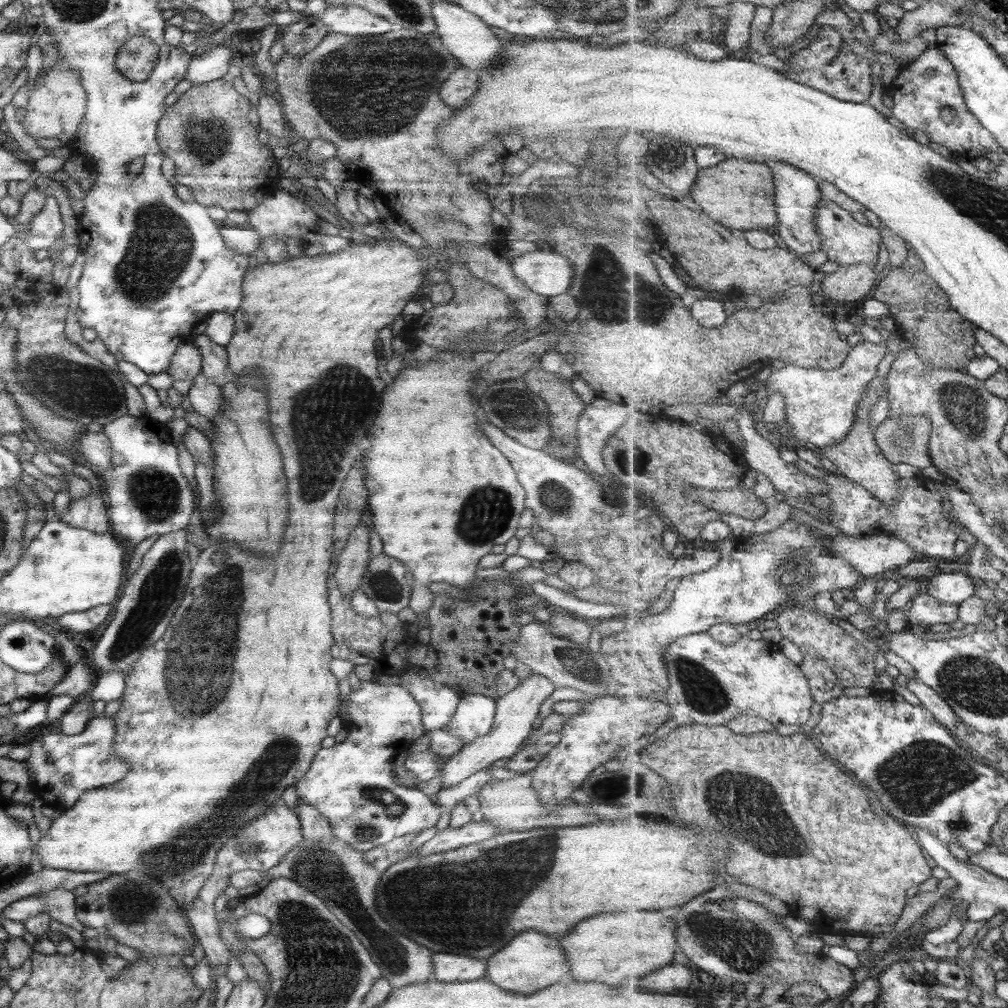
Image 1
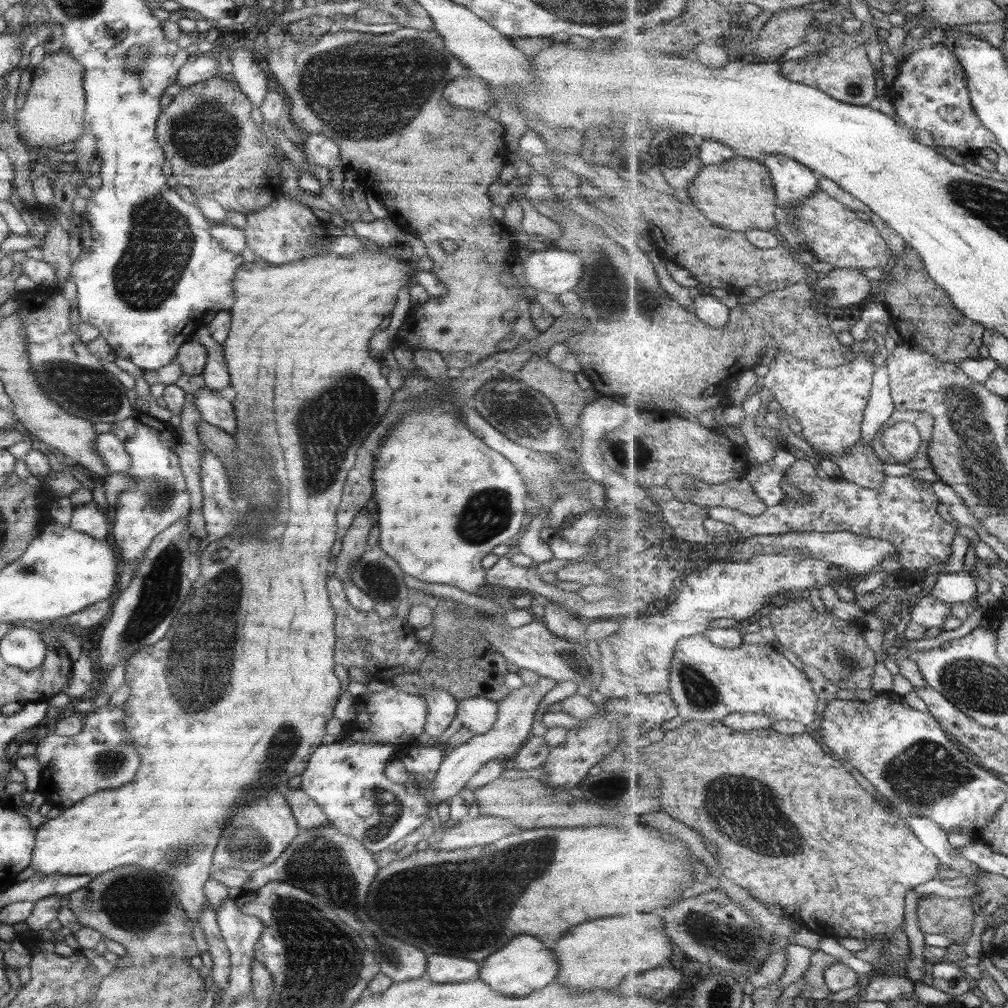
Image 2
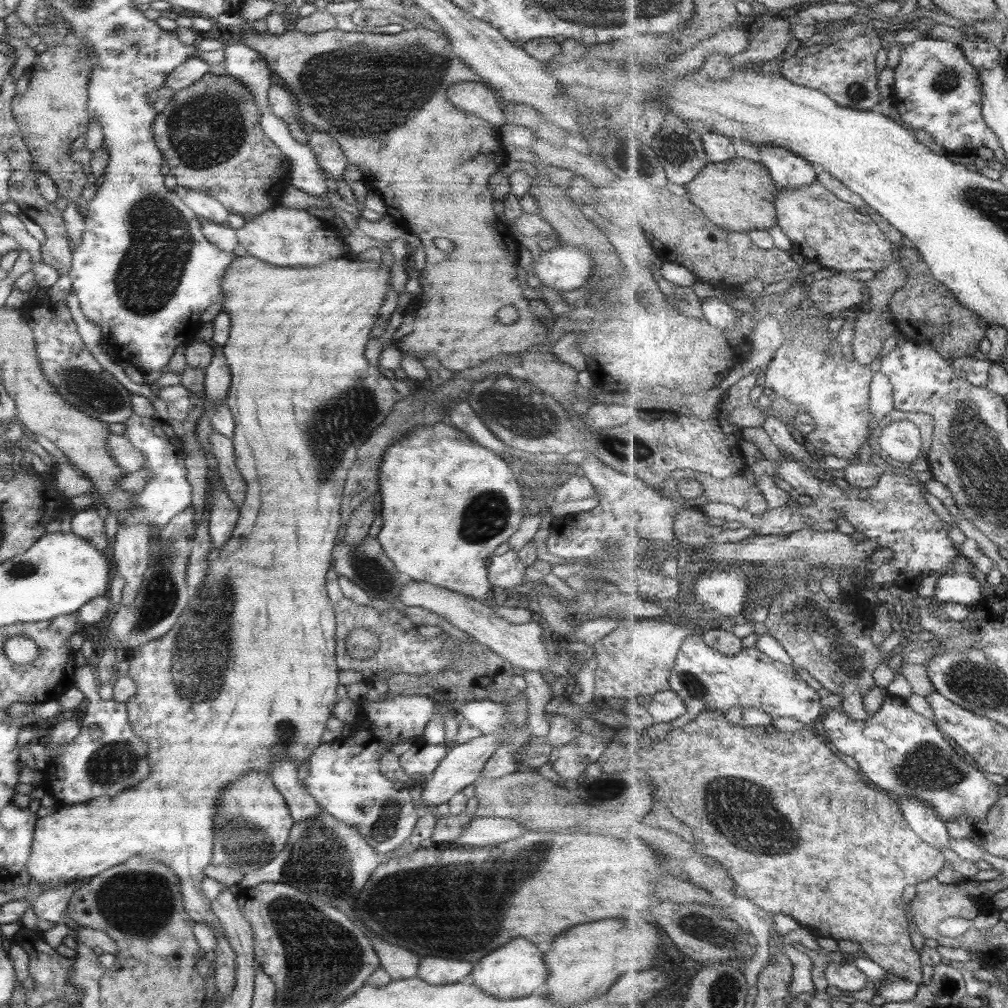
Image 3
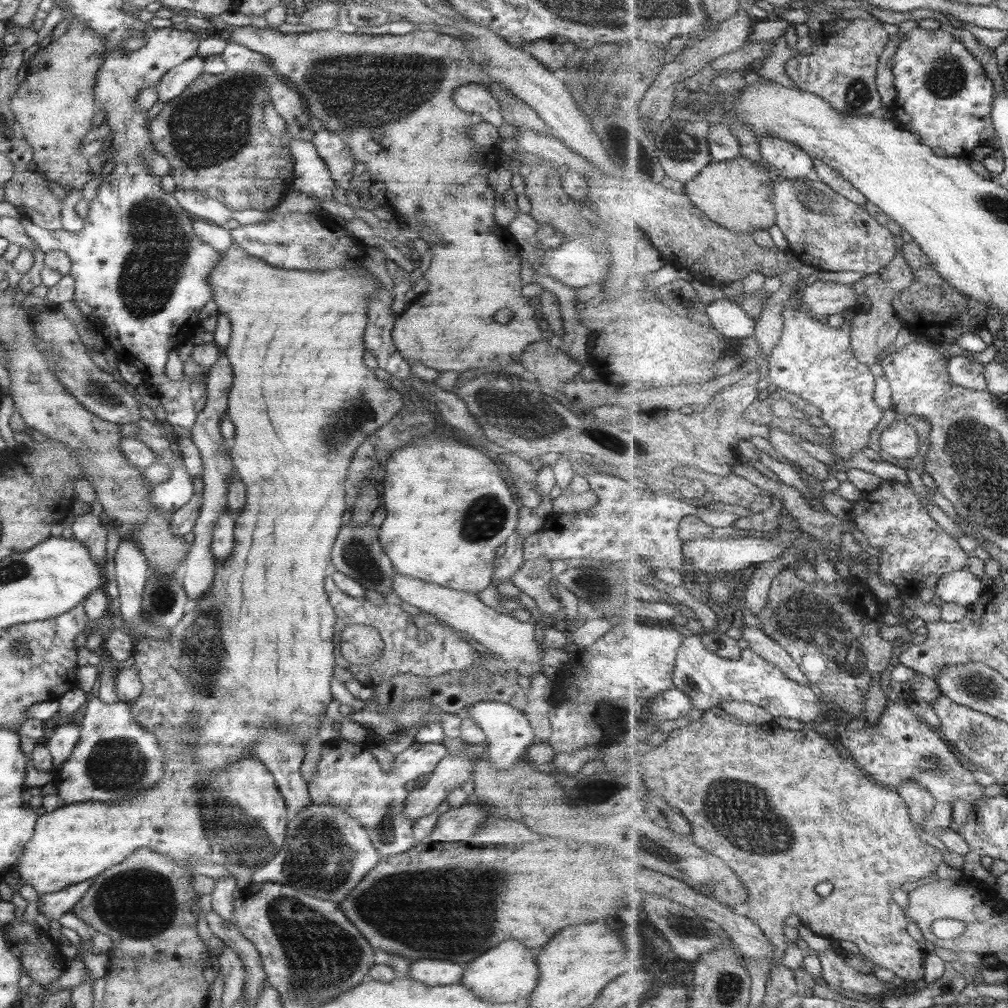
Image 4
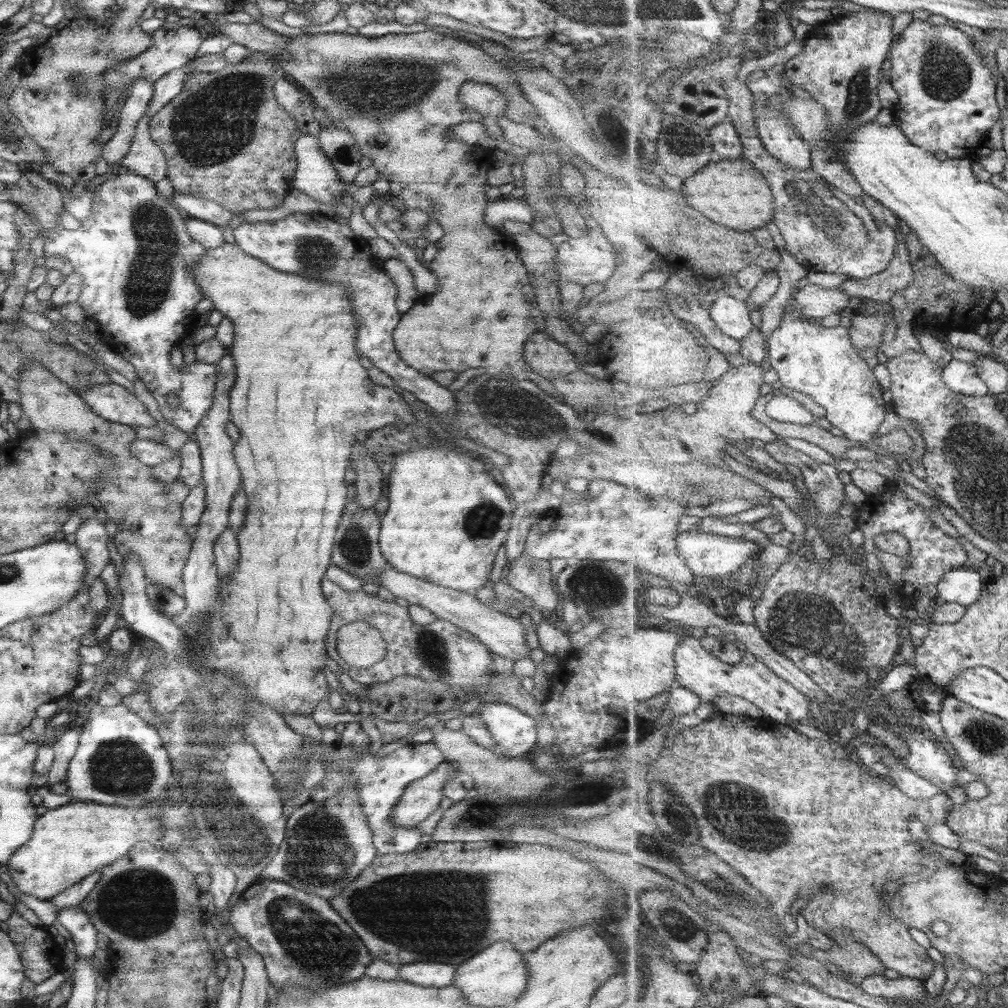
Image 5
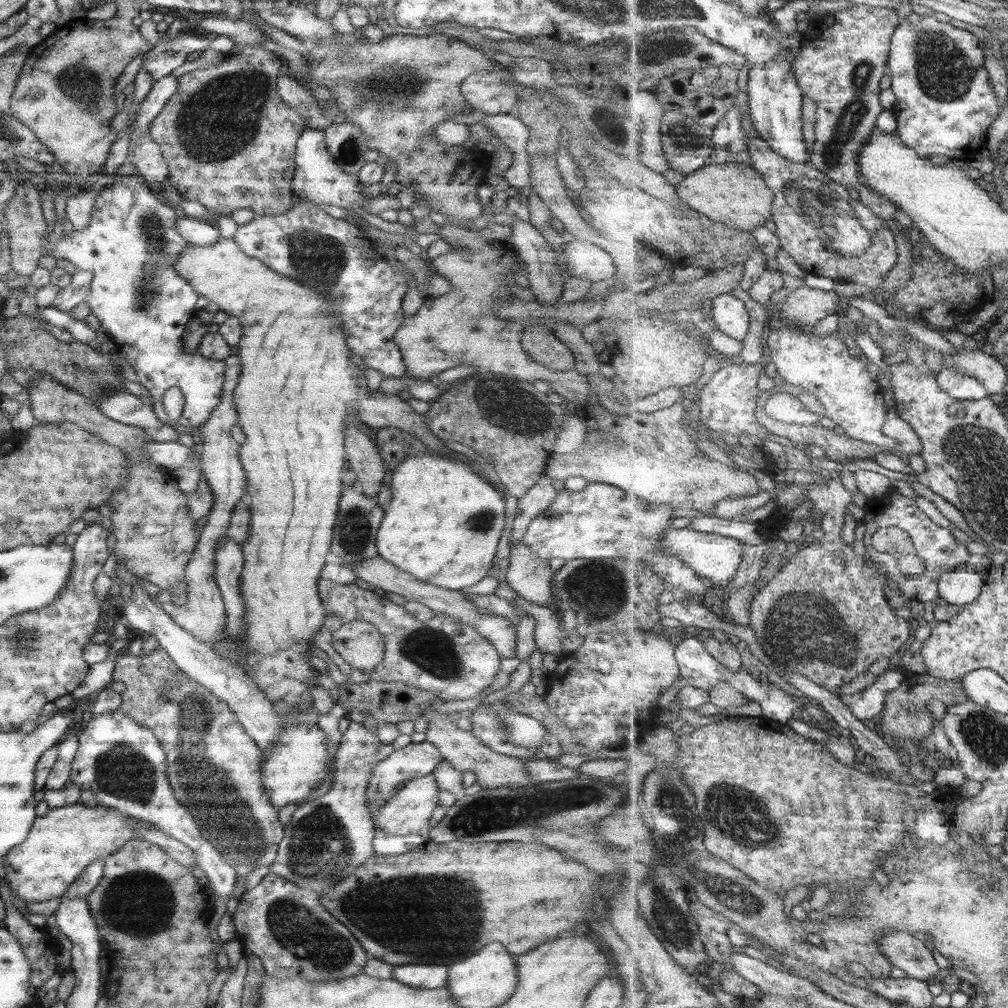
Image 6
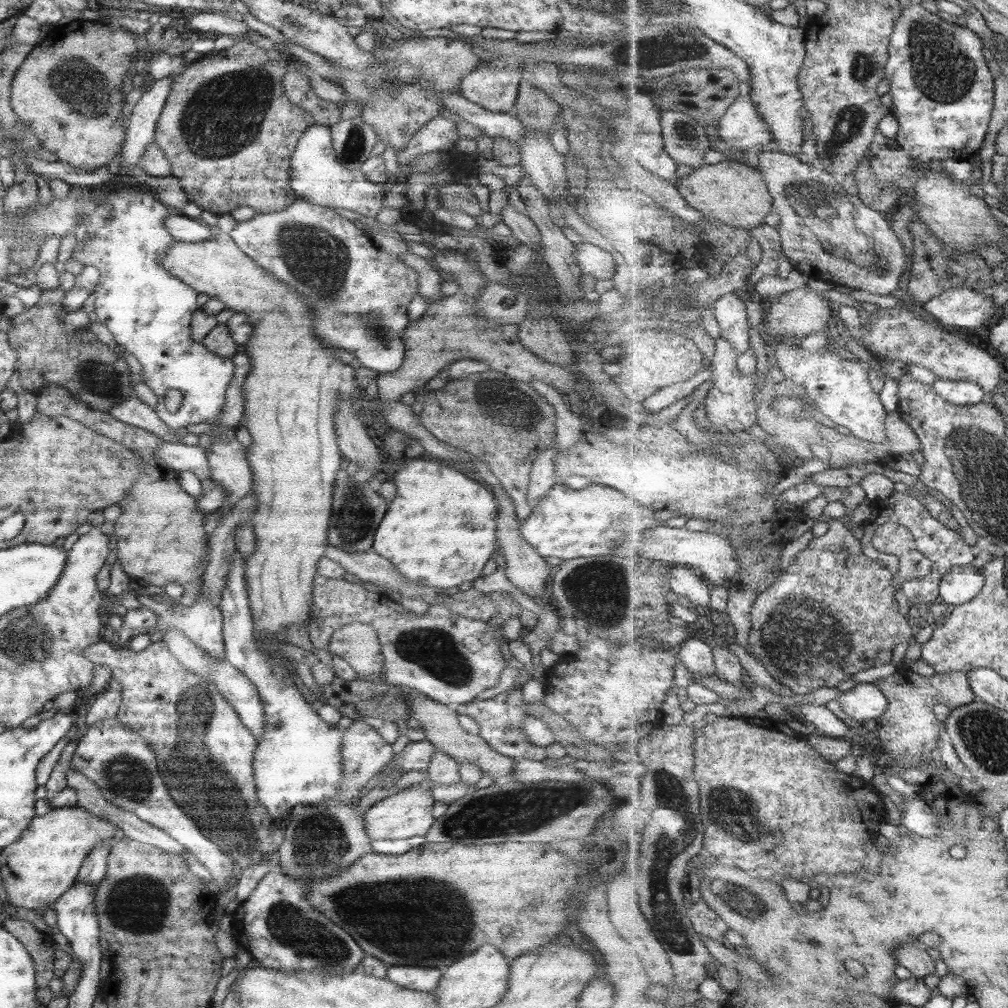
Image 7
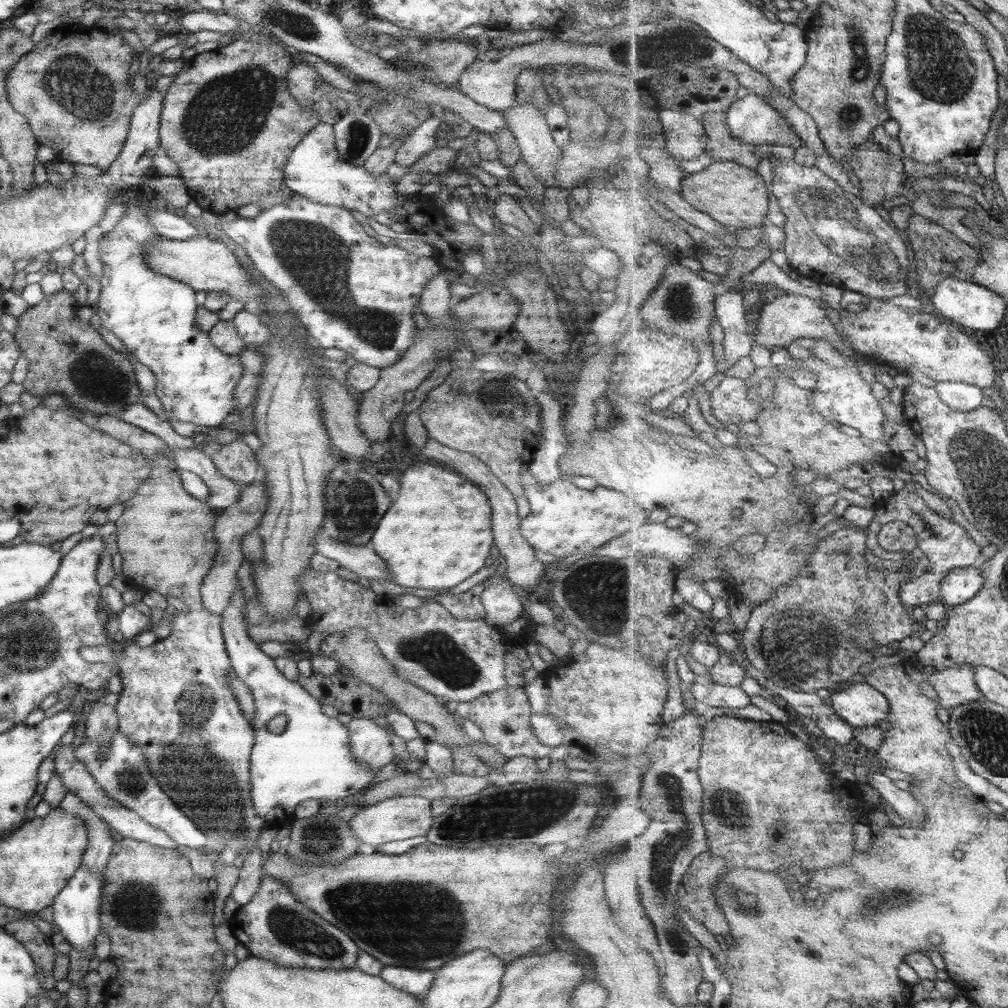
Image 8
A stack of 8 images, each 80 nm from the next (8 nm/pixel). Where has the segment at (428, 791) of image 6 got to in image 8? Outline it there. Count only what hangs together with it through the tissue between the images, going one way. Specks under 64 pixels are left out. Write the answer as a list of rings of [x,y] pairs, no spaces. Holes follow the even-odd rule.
[[[403,795],[396,796],[393,798],[386,798],[381,801],[371,804],[371,806],[361,807],[353,817],[347,822],[351,829],[352,835],[360,842],[364,850],[370,850],[375,852],[381,843],[402,841],[408,838],[424,837],[428,828],[431,826],[433,818],[430,809],[430,800],[423,798],[421,795]]]

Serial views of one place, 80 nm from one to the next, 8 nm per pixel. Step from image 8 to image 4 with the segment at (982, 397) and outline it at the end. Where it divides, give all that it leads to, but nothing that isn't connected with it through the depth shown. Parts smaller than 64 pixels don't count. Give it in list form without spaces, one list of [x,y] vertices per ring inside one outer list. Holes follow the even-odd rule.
[[[965,356],[949,358],[949,374],[952,381],[959,386],[973,390],[988,390],[988,380],[985,374],[985,363],[976,362]]]

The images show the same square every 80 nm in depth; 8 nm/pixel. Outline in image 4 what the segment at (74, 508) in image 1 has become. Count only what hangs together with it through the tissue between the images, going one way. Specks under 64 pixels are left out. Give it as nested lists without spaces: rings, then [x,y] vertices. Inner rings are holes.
[[[90,513],[77,516],[71,522],[70,528],[73,533],[73,539],[85,546],[90,557],[98,564],[98,567],[103,567],[107,531],[99,518]]]

